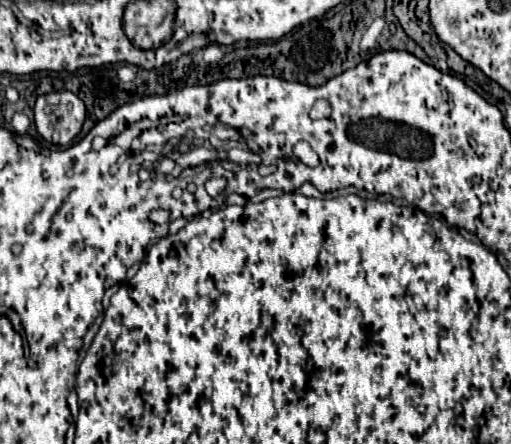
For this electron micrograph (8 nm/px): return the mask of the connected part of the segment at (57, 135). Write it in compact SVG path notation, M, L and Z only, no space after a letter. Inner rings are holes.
M53 92L37 98L35 126L51 144L67 146L81 130L85 120L85 104L73 92ZM55 104L55 112L47 114L45 106Z

